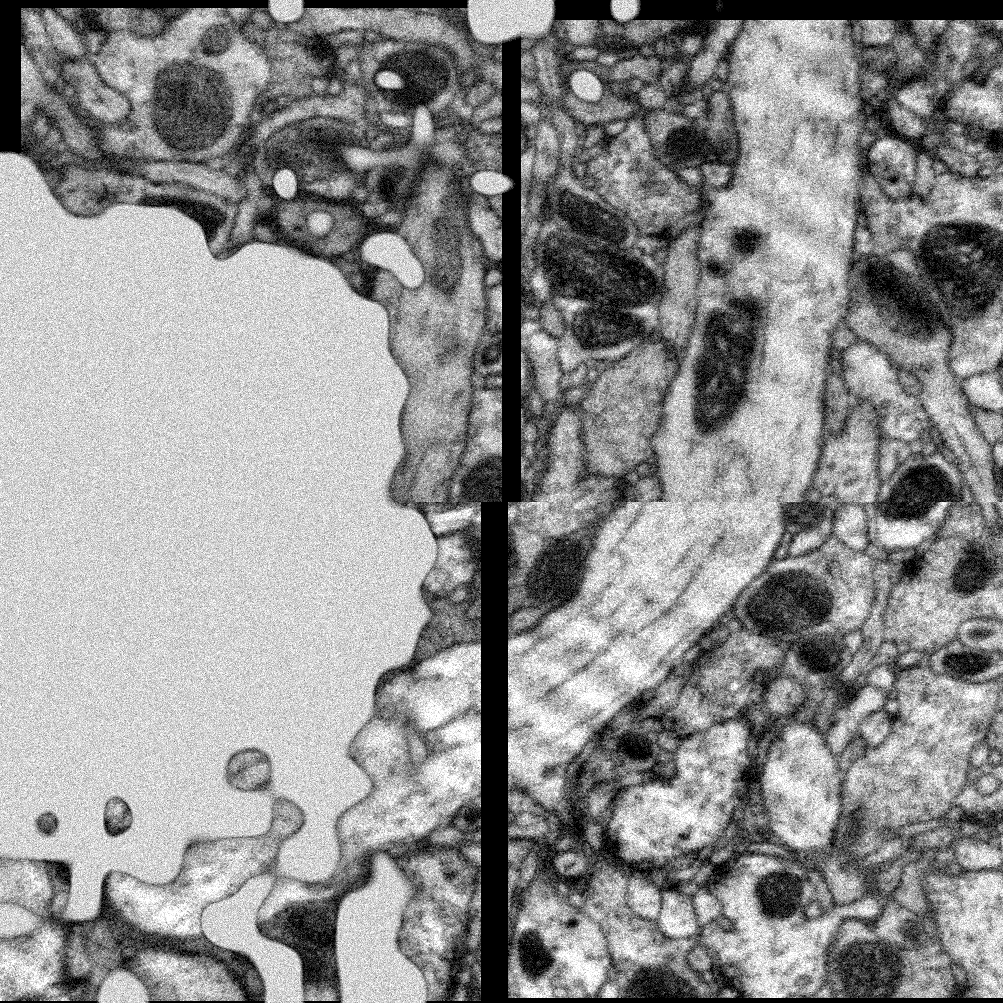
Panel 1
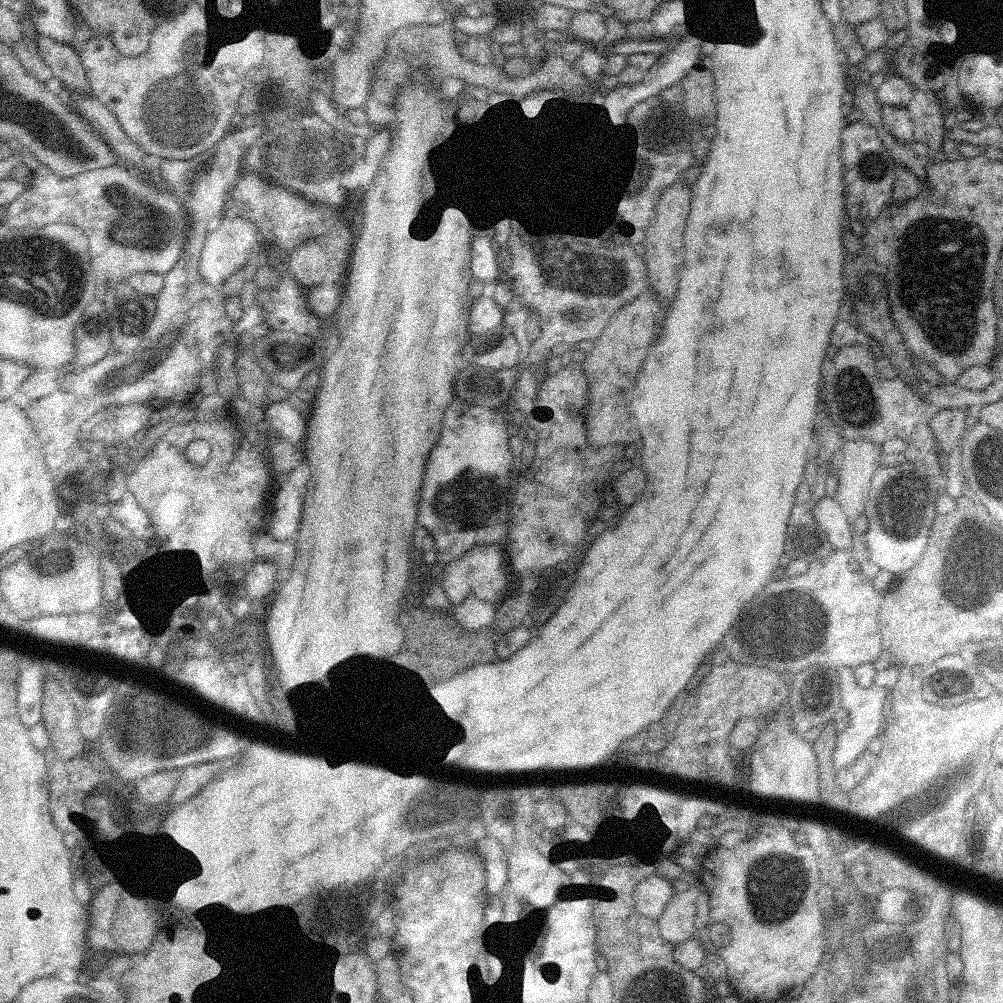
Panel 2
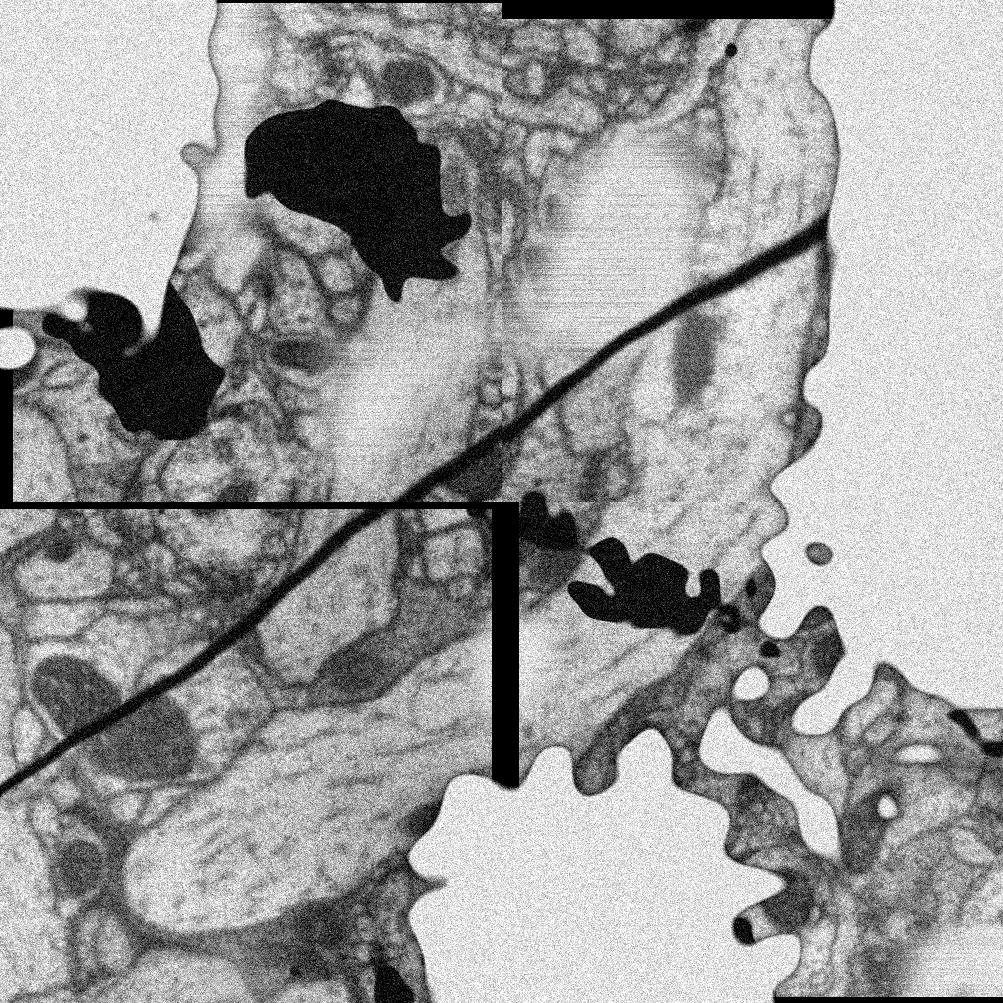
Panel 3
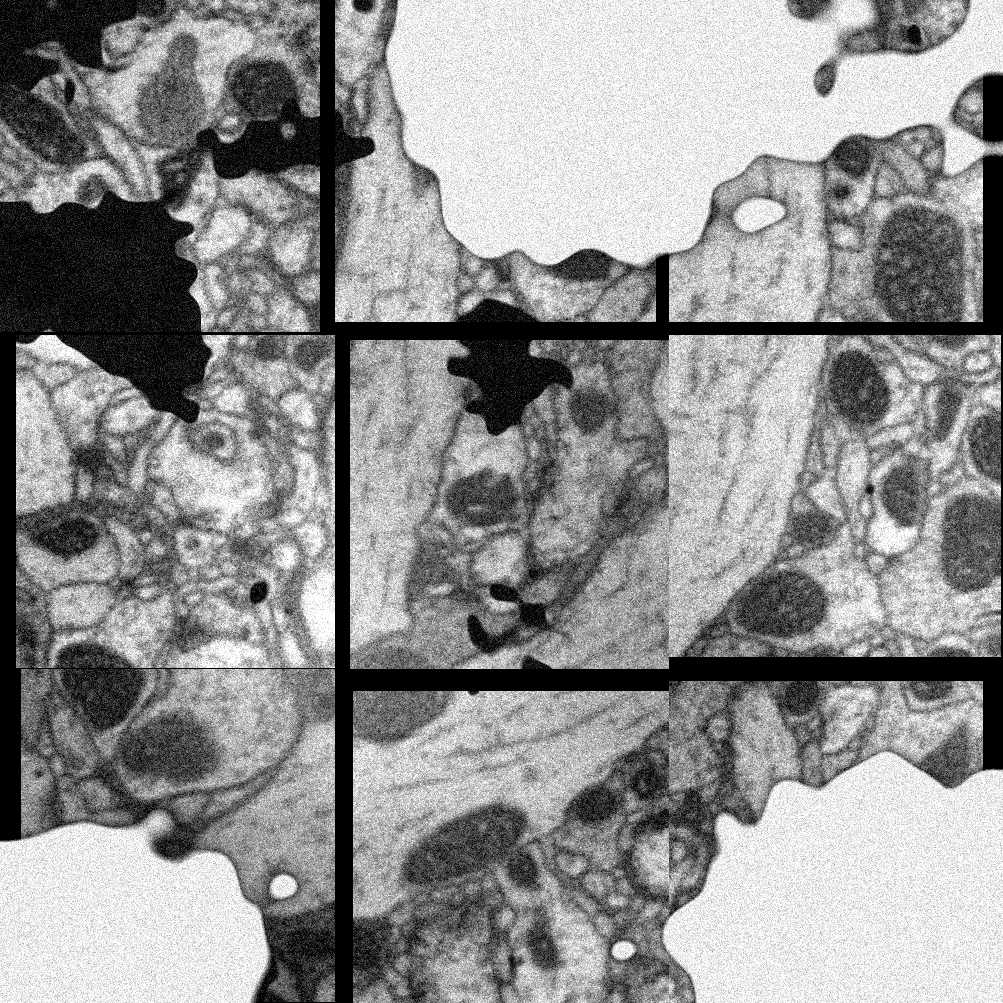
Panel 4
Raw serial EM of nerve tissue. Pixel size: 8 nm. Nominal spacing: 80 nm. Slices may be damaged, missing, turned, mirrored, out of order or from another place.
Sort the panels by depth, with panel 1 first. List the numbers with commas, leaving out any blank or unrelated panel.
1, 3, 2, 4

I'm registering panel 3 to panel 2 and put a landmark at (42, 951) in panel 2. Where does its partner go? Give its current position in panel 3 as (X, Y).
(27, 964)

